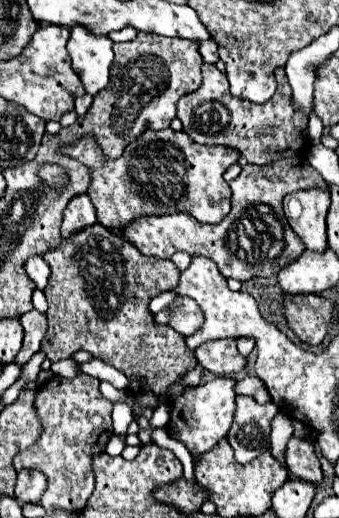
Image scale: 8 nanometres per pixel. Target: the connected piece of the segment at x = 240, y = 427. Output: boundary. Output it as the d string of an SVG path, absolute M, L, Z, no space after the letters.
M247 395L237 397L237 411L227 439L239 463L249 463L269 447L271 421L279 407L273 401L261 405Z

